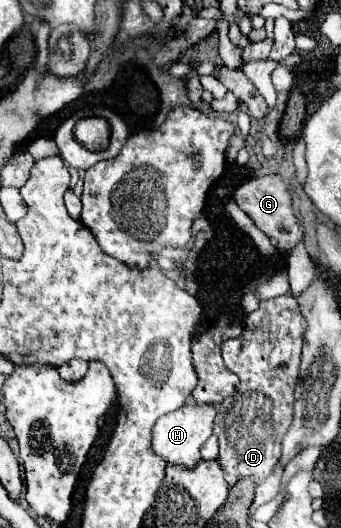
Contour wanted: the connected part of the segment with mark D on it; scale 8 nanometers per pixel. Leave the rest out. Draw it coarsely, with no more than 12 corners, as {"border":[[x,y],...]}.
{"border":[[263,301],[223,361],[219,465],[259,487],[291,427],[307,323]]}

